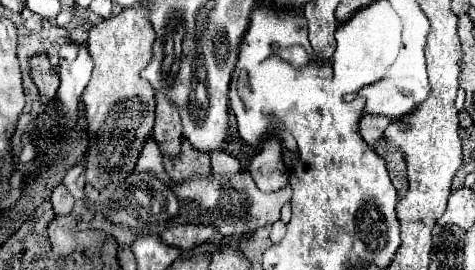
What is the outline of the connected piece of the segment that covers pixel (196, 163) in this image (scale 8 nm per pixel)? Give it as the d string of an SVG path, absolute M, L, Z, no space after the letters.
M184 139L178 159L164 159L164 169L174 183L186 183L192 177L210 175L210 157L206 153L194 151L194 147Z

